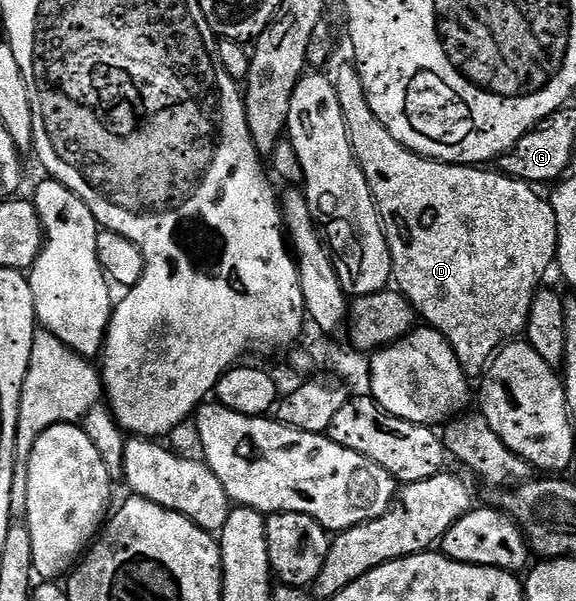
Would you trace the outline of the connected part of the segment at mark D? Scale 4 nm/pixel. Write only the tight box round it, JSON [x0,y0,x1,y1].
[333,64,559,376]

